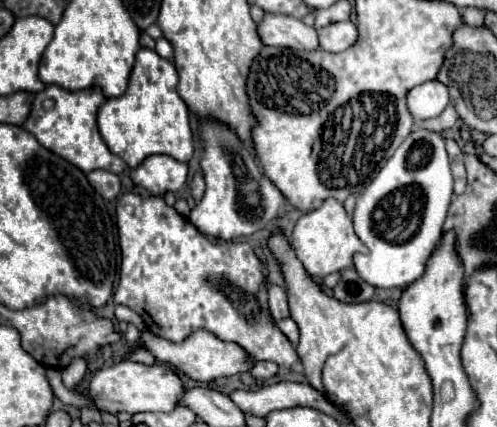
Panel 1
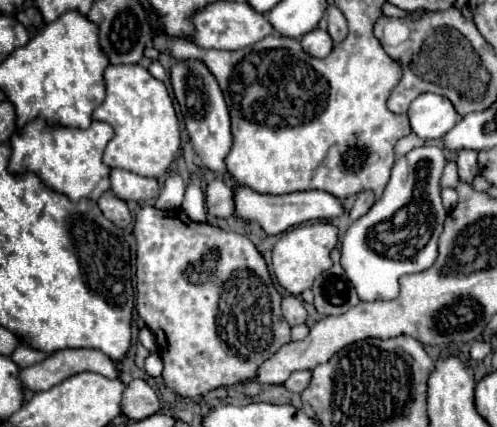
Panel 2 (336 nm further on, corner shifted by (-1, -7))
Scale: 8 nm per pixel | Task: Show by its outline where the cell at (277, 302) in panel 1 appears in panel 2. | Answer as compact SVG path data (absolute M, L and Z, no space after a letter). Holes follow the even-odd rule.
M286 296L282 300L282 316L290 326L306 322L306 308L300 296Z

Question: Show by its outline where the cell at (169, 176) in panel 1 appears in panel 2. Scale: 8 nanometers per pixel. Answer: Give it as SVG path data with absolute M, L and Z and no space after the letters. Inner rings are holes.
M114 168L110 172L112 192L122 200L152 200L160 194L160 184L156 178L144 178L130 170Z

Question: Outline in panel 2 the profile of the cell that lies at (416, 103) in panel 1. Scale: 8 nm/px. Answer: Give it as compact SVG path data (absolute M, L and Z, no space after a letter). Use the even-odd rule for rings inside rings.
M420 94L408 108L412 132L424 140L442 138L460 120L452 102L436 94Z

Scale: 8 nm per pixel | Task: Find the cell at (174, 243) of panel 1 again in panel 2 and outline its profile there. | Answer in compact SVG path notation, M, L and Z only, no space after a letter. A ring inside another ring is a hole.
M142 206L136 214L136 222L134 222L134 236L136 236L136 312L138 316L146 322L146 326L150 328L150 332L156 336L156 344L158 344L158 352L164 360L164 370L162 370L162 378L166 382L168 388L172 388L174 392L178 392L180 396L200 396L206 394L214 388L220 386L230 386L230 384L240 384L246 382L248 378L256 376L258 366L270 358L280 346L290 342L290 326L286 324L286 320L282 318L280 312L280 294L276 292L272 280L270 280L270 272L266 266L266 260L262 258L262 254L256 250L256 246L252 244L252 240L244 234L234 234L234 232L224 232L218 226L212 224L198 224L194 220L190 220L186 216L184 210L158 210L154 206Z

